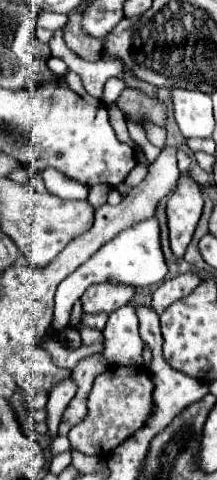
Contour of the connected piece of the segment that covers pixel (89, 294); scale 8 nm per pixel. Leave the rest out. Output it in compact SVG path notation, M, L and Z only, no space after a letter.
M99 283L89 287L83 293L83 311L85 313L111 313L123 305L127 305L135 295L135 287L125 287L121 283Z

